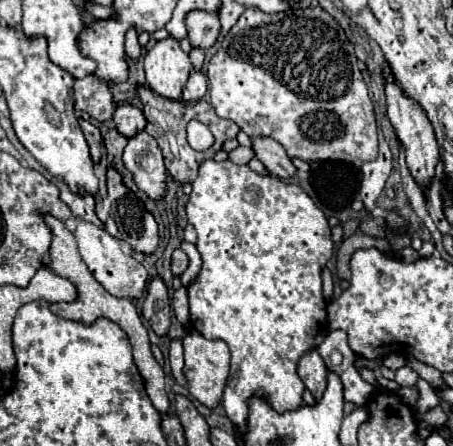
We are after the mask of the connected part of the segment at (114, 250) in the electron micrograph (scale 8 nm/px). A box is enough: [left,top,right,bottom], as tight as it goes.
[74,220,148,300]

